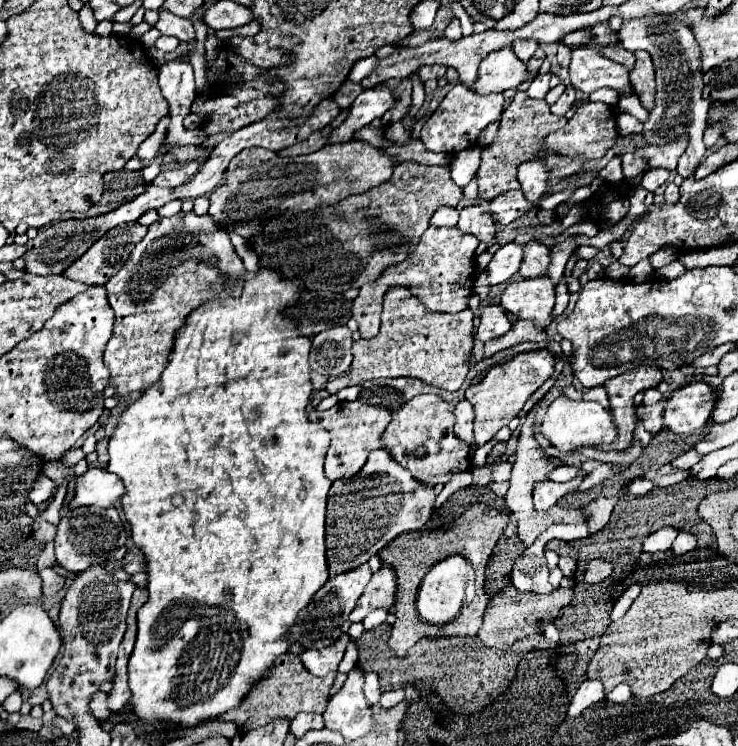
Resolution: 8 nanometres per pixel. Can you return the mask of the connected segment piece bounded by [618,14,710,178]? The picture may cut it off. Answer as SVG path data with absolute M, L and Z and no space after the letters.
M650 14L640 20L624 22L618 38L626 50L648 50L656 66L656 102L648 112L648 120L644 122L644 140L648 144L660 146L688 134L688 158L678 162L677 173L682 178L690 178L706 152L702 134L706 130L706 116L710 108L710 102L702 98L704 84L698 60L700 50L692 30L682 24L678 14Z

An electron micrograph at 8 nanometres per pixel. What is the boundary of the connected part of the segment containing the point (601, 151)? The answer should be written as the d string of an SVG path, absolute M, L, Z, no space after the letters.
M586 102L582 104L576 114L568 120L568 124L558 132L548 134L546 140L546 148L564 156L574 156L574 154L582 154L584 156L584 166L580 168L580 172L590 172L596 168L596 160L602 158L616 142L618 138L618 128L616 128L616 112L604 104L604 102Z

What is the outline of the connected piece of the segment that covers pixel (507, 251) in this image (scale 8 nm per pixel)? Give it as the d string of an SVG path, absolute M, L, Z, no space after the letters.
M506 244L502 246L490 260L490 264L486 266L486 276L490 284L500 284L510 280L512 274L518 272L522 262L522 246L518 244Z

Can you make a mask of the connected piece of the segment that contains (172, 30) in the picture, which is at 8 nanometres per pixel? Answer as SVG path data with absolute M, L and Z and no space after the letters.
M160 8L160 18L154 28L158 28L166 36L176 36L178 40L184 40L184 42L194 42L194 38L196 38L192 22L188 18L174 16L166 8Z

